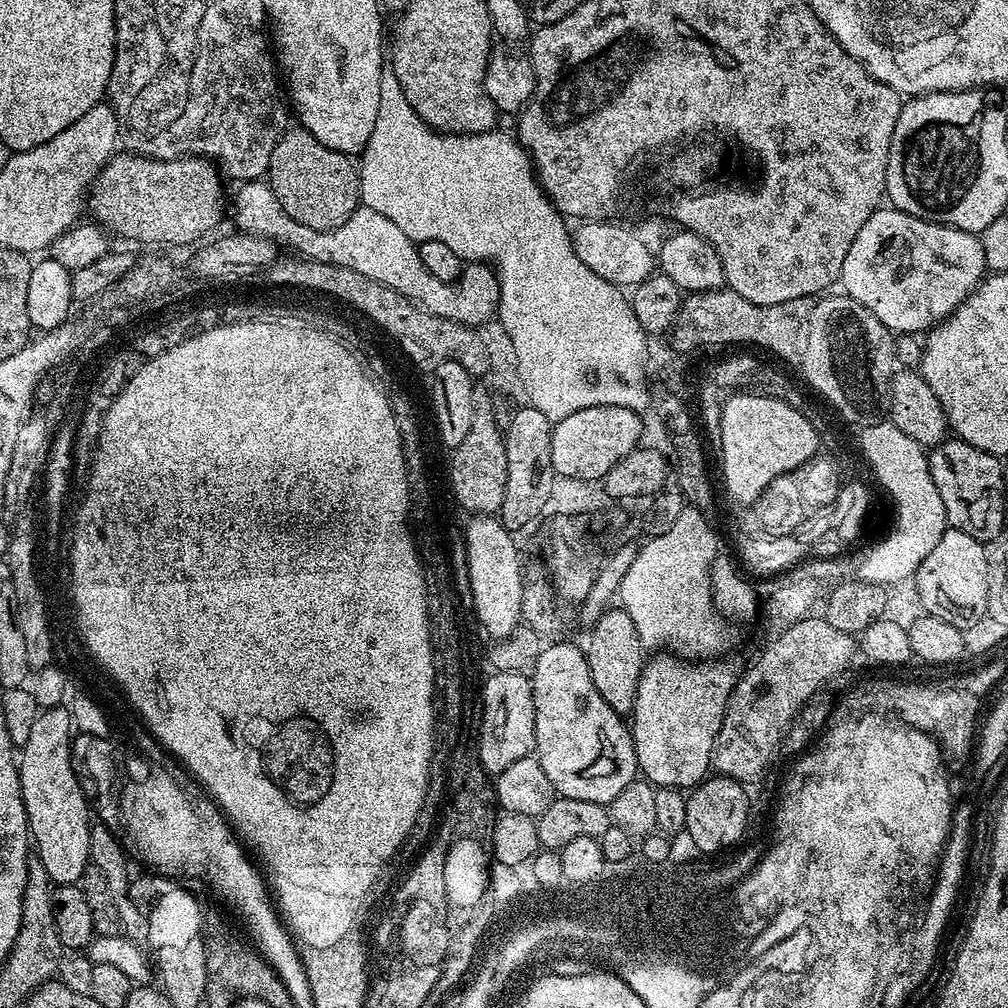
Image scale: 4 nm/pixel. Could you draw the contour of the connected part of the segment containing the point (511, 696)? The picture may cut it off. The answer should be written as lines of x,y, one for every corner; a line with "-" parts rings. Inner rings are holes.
493,671
483,686
483,712
480,720
481,766
488,774
506,770
518,758
533,755
536,747
536,719
532,681
523,672

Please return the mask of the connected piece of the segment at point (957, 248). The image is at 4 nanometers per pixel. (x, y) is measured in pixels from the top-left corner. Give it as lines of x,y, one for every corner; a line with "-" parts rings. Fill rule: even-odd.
881,206
877,208
874,214
870,214
866,226
862,226
862,230
858,230
858,238
854,238
854,246
850,246
850,254
846,254
846,262
842,262
842,274
839,283
844,284
843,291
850,299
866,306
866,310
870,310
870,314
874,314
874,318
878,318
878,322
882,322
882,326
886,326
889,332
893,334
924,334
943,322
980,285
980,281
984,279
985,275
986,267
979,235
963,232
945,224
935,224
929,220
914,218
910,214
900,212
891,206

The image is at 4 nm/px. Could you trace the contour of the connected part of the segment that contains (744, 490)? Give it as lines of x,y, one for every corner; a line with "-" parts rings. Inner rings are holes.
749,394
731,395
724,402
721,410
721,444
718,447
720,460
724,463
724,484
728,492
741,506
749,506
762,494
770,482
779,475
794,471
807,460
815,456
812,451
812,432
808,432
808,424
796,416
796,412
788,412
784,404
772,404
772,400
760,400

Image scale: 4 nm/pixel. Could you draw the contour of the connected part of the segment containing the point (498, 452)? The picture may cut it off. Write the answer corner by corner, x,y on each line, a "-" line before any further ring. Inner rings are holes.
475,385
474,416
471,419
470,432
451,453
448,464
450,489
455,500
471,515
495,515
499,513
502,497
506,488
506,452
503,429
492,420
492,409
487,386

